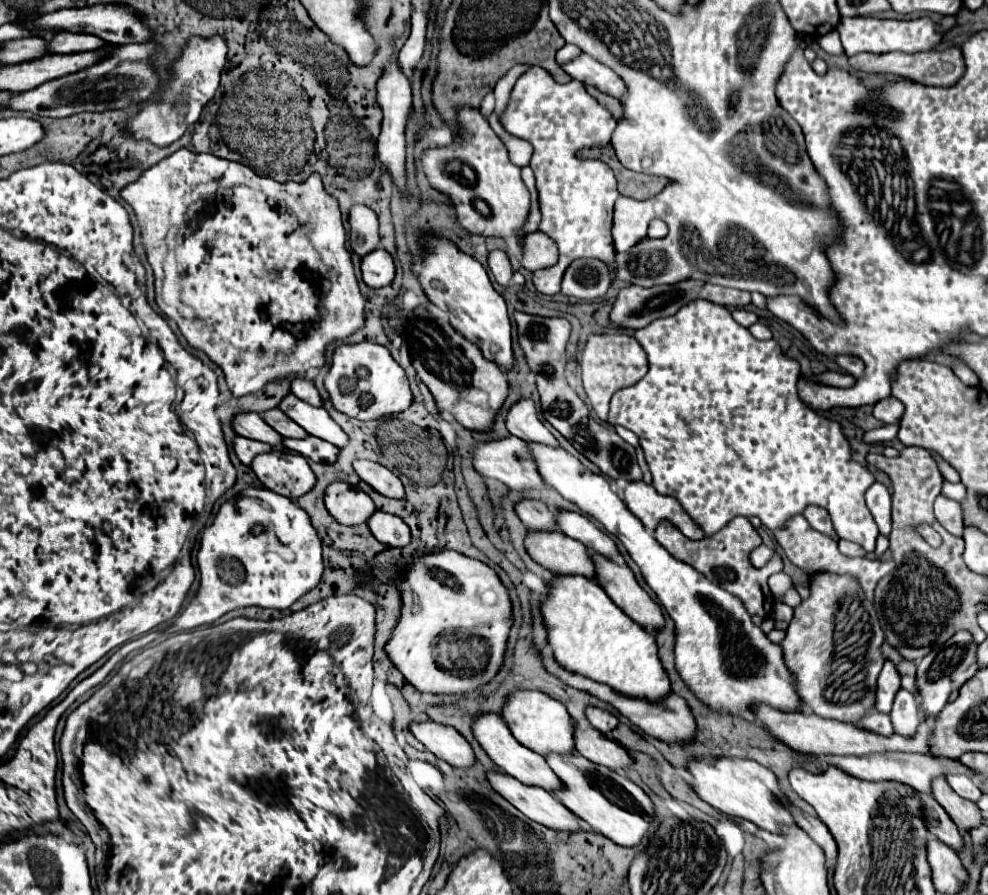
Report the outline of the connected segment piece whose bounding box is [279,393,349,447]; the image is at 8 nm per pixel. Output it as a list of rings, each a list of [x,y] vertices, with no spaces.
[[[289,393],[279,403],[279,409],[313,437],[329,441],[337,447],[345,447],[349,443],[349,437],[345,435],[345,431],[329,417],[329,413],[323,407],[307,405],[301,399],[297,399],[293,393]]]

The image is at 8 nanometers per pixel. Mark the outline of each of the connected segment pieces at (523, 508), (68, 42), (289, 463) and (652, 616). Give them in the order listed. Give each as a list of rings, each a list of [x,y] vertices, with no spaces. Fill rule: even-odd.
[[[521,499],[515,503],[515,513],[521,519],[521,523],[529,529],[539,529],[539,531],[557,529],[555,513],[543,501]]]
[[[57,33],[47,43],[47,53],[53,55],[65,55],[65,53],[85,53],[95,51],[97,47],[103,47],[105,43],[99,37],[81,35],[81,33]]]
[[[285,449],[259,453],[251,461],[251,469],[265,489],[271,489],[289,499],[297,499],[303,493],[309,493],[315,485],[315,475],[307,459]]]
[[[589,551],[595,565],[595,579],[609,595],[609,599],[635,623],[659,629],[663,625],[663,613],[651,595],[639,587],[633,571],[625,563],[615,563],[601,553]]]

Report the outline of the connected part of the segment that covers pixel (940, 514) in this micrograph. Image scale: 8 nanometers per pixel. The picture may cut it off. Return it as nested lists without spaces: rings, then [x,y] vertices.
[[[939,495],[935,499],[935,517],[949,533],[955,536],[963,535],[963,513],[961,505],[957,501]]]

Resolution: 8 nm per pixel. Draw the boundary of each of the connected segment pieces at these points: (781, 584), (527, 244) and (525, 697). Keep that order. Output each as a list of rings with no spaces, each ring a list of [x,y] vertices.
[[[775,573],[775,575],[771,575],[769,577],[769,589],[771,589],[771,593],[775,595],[775,597],[781,597],[787,589],[791,589],[791,577],[787,575],[787,573]]]
[[[531,233],[519,241],[521,265],[529,271],[545,269],[557,263],[557,245],[545,233]]]
[[[515,689],[509,693],[501,717],[505,719],[507,727],[511,729],[511,733],[515,735],[515,739],[533,749],[535,753],[547,755],[547,753],[573,753],[573,723],[571,717],[567,713],[567,709],[563,709],[563,703],[555,701],[553,697],[545,695],[543,691],[535,691],[535,689]]]

